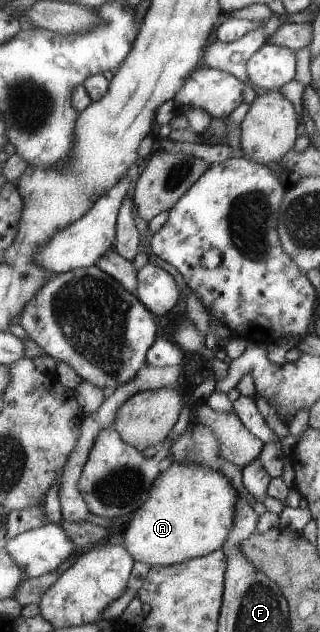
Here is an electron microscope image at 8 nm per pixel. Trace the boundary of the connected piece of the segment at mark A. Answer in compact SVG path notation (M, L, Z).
M170 460L166 470L159 472L147 492L145 501L134 510L124 531L122 544L134 561L151 566L178 564L192 557L201 557L220 549L235 524L236 490L220 469L202 463L181 463Z

